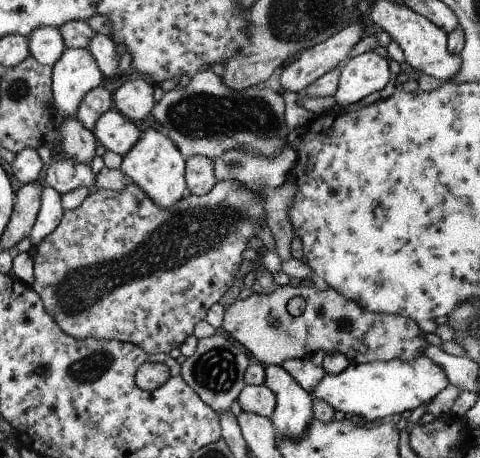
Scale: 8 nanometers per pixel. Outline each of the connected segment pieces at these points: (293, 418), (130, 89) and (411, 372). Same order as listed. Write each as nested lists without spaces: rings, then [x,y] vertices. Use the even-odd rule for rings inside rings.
[[[267,365],[265,385],[275,392],[277,405],[271,416],[275,429],[283,437],[294,440],[310,432],[312,412],[311,393],[304,390],[292,374],[280,365]]]
[[[142,78],[125,82],[114,92],[116,110],[132,122],[144,120],[155,107],[154,87]]]
[[[418,355],[410,360],[352,363],[340,374],[327,374],[311,393],[328,402],[335,411],[344,412],[347,418],[365,423],[378,418],[394,420],[402,412],[413,411],[431,401],[448,385],[449,378],[444,368],[426,355]]]

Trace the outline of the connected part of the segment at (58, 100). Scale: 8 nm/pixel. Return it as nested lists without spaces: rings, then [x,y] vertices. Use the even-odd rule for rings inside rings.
[[[64,49],[62,56],[53,64],[54,66],[54,103],[55,110],[57,112],[57,128],[65,118],[72,118],[77,114],[77,108],[80,101],[84,98],[85,94],[88,94],[90,90],[98,85],[101,85],[102,79],[105,77],[99,69],[96,59],[92,56],[92,53],[87,49]]]

